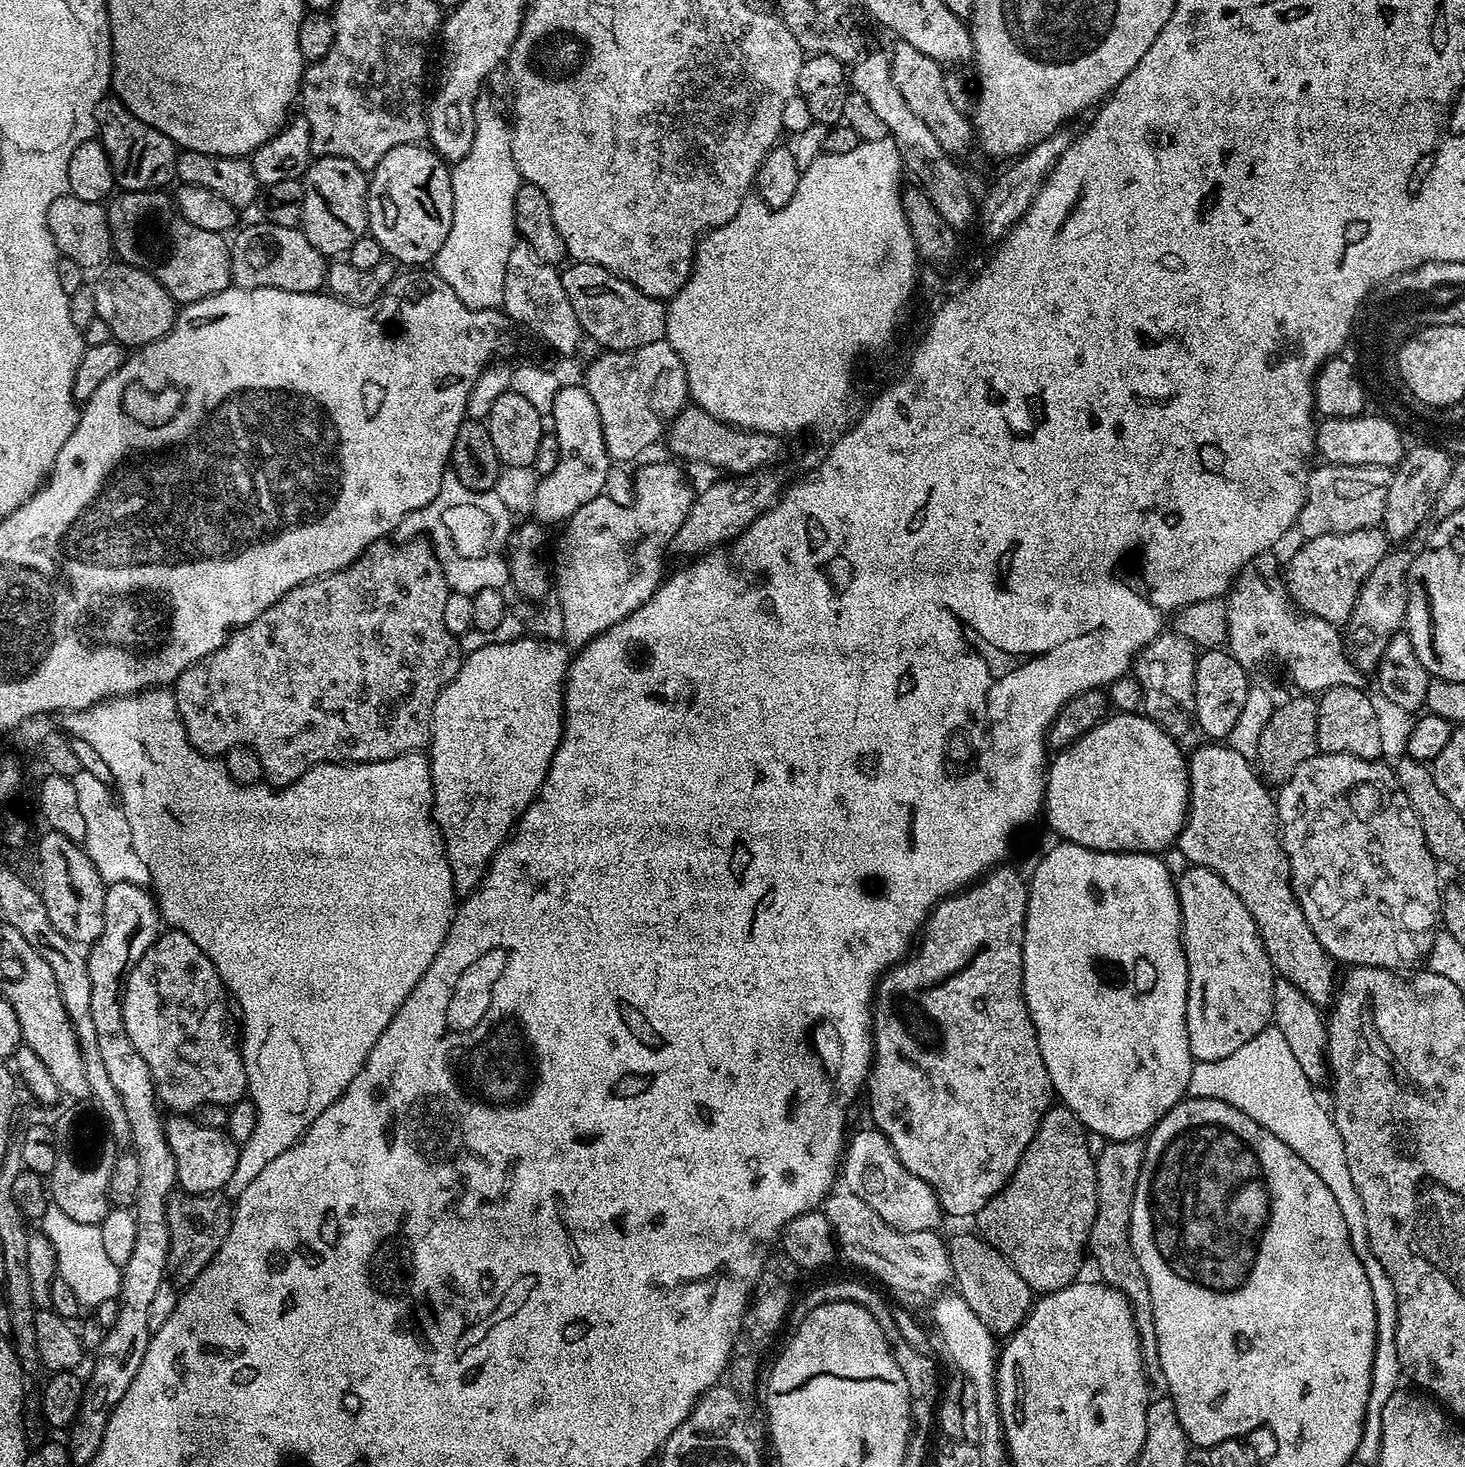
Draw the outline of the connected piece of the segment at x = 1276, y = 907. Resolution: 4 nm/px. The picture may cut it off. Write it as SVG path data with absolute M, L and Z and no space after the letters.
M1204 742L1204 745L1193 756L1187 757L1186 763L1188 765L1188 815L1184 817L1184 829L1180 831L1178 837L1178 846L1182 850L1182 854L1188 859L1189 865L1197 868L1209 868L1214 874L1218 874L1218 878L1222 878L1222 882L1226 882L1226 886L1230 886L1230 890L1234 890L1234 894L1238 894L1238 898L1242 898L1242 906L1246 906L1246 910L1250 910L1250 918L1254 918L1254 926L1262 938L1268 961L1272 964L1275 975L1279 979L1291 982L1310 1002L1317 1004L1322 1010L1327 1009L1338 991L1338 972L1336 976L1338 964L1321 946L1318 938L1314 938L1314 930L1310 930L1300 909L1300 904L1292 893L1292 878L1288 870L1288 859L1284 857L1284 847L1280 845L1280 833L1276 822L1276 802L1269 785L1261 779L1248 758L1238 754L1224 742Z

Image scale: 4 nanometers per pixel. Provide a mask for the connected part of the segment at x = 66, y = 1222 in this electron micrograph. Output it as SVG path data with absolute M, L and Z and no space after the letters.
M55 1210L45 1211L43 1239L47 1241L56 1256L56 1270L59 1279L74 1290L74 1298L82 1306L95 1306L107 1300L116 1300L120 1294L120 1268L110 1262L102 1247L102 1234L94 1224L78 1224Z

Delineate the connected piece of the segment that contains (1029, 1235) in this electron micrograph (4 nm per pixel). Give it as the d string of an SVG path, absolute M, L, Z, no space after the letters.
M1053 1106L1042 1118L1032 1141L1026 1146L1012 1177L1004 1183L997 1196L974 1217L979 1235L998 1249L1032 1287L1033 1293L1047 1294L1064 1288L1077 1279L1080 1259L1085 1259L1088 1235L1098 1210L1098 1182L1094 1152L1088 1149L1089 1133L1084 1123L1063 1106Z

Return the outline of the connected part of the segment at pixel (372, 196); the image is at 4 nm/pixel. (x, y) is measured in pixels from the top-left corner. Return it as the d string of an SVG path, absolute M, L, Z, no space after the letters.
M420 144L394 146L394 150L390 150L390 154L386 154L386 158L379 160L376 167L371 169L368 182L368 232L382 246L385 257L391 258L397 265L420 266L416 264L435 261L442 242L446 242L446 234L450 234L453 214L452 173L449 165L431 147Z

